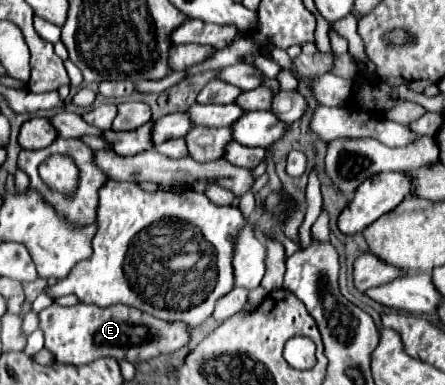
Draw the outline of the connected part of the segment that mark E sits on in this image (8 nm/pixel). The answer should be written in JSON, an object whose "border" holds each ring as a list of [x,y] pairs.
{"border":[[[58,304],[48,306],[40,312],[40,330],[46,338],[46,350],[50,350],[60,364],[68,366],[86,366],[94,360],[112,356],[126,358],[130,362],[144,362],[156,358],[160,354],[170,354],[182,348],[188,342],[188,330],[180,326],[180,322],[160,322],[152,314],[130,306],[92,306],[92,304],[76,304],[72,308],[64,308]]]}

